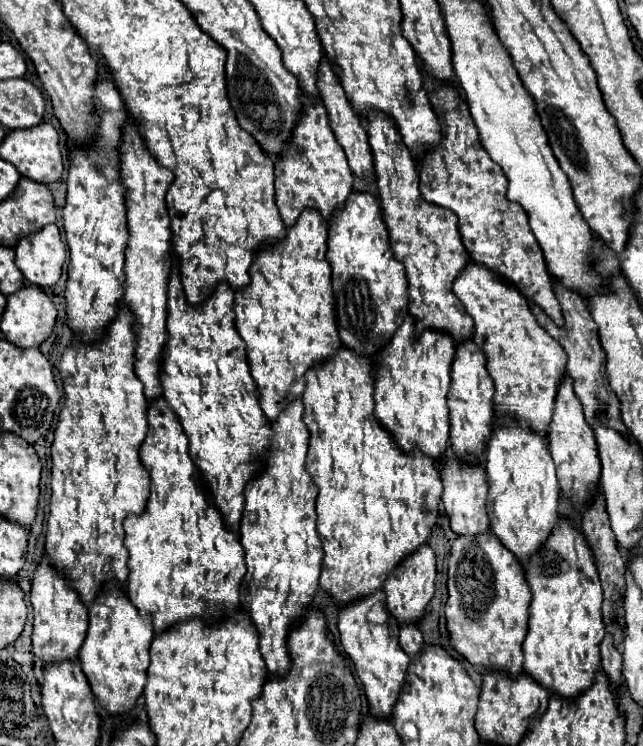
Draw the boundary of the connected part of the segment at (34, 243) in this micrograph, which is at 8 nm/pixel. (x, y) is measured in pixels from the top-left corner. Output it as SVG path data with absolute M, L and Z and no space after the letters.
M48 224L40 232L22 238L14 252L16 266L24 278L40 288L54 286L60 280L68 258L66 243L56 224Z

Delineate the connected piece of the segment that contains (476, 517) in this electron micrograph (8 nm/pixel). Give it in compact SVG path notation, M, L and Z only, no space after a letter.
M448 456L440 466L440 476L444 482L444 494L442 502L446 506L446 514L450 518L450 528L458 534L472 534L480 536L484 532L490 532L490 518L486 512L486 498L488 498L488 480L486 480L486 470L478 466L466 466L462 460Z

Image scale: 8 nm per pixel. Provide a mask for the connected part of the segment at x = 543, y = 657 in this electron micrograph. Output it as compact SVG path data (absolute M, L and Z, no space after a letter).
M560 520L542 550L530 558L526 580L534 594L530 604L528 636L524 640L524 672L542 688L576 698L594 684L600 664L600 642L604 638L604 622L600 616L602 592L596 580L592 552L580 532L570 522Z

